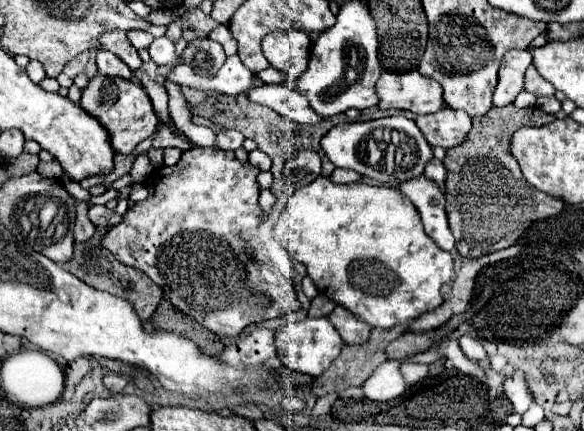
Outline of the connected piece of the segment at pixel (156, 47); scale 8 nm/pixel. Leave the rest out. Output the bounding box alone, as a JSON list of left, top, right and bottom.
[148,37,178,71]

